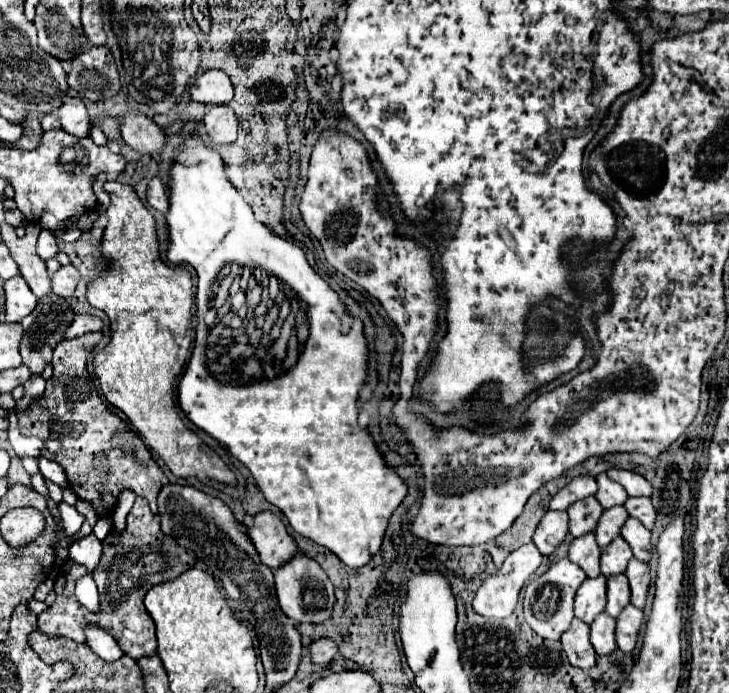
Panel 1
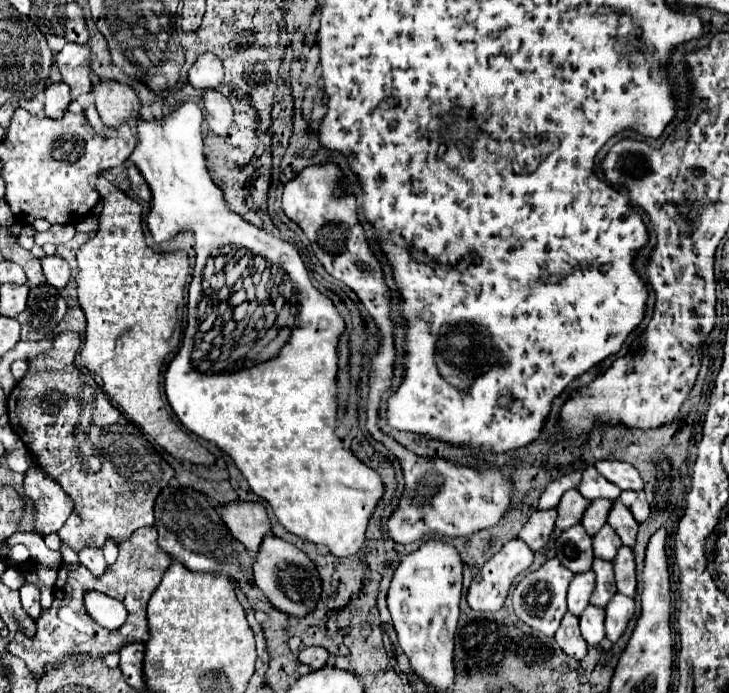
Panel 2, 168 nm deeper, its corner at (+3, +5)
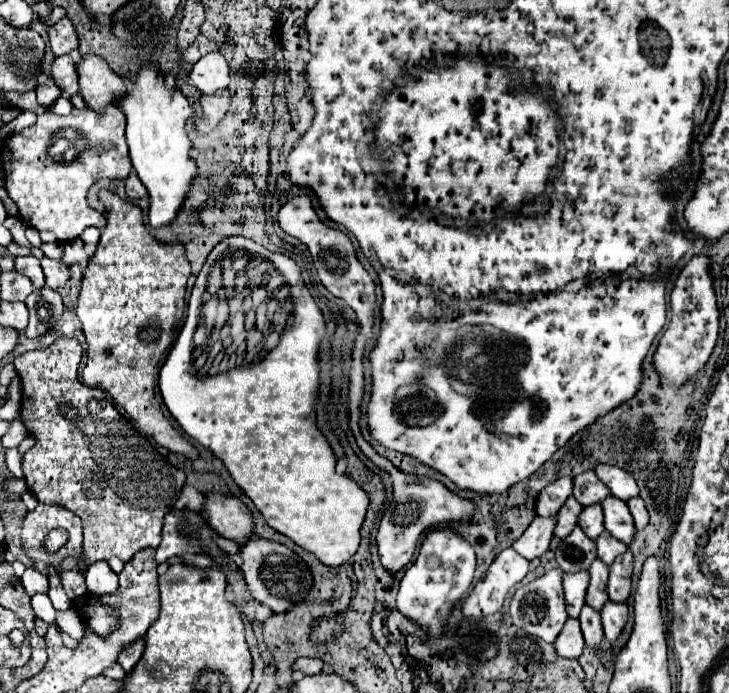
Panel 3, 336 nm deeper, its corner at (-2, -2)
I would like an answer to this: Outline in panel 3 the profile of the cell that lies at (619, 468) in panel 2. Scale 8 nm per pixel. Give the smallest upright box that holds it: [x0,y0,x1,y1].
[594,464,640,500]

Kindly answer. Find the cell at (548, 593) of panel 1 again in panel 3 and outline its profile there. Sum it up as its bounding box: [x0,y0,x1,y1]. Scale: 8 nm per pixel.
[510,570,568,642]

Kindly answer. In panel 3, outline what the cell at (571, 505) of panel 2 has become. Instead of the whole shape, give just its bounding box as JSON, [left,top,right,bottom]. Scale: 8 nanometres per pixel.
[554,496,584,538]

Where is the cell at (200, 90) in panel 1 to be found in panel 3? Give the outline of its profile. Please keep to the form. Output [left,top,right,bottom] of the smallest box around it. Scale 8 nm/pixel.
[190,52,230,92]

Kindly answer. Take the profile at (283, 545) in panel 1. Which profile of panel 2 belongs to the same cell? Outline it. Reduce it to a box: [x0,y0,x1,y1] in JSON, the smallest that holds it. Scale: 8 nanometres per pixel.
[221,501,271,557]

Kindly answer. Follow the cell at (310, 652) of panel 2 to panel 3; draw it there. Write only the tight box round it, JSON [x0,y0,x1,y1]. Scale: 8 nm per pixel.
[294,658,322,674]

